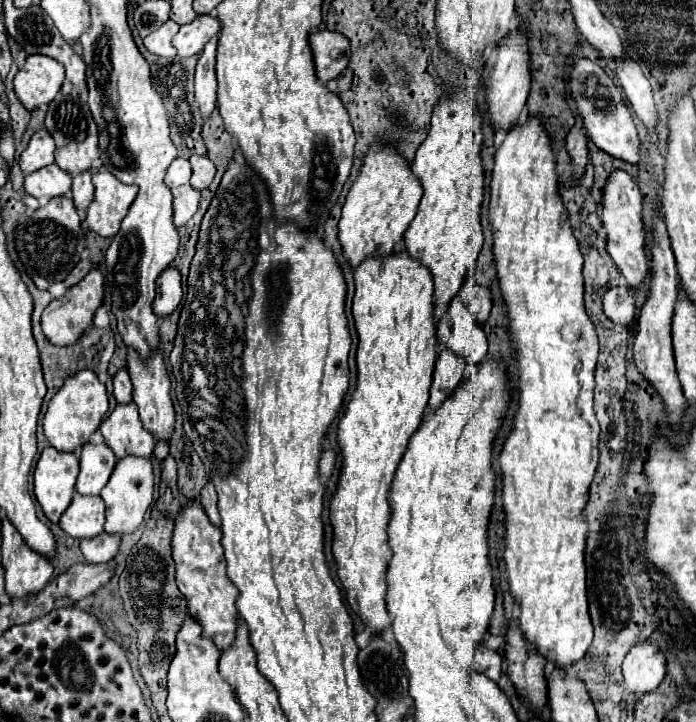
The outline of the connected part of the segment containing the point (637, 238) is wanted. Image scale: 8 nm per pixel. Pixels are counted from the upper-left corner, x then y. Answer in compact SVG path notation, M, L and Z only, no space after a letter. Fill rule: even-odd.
M614 168L606 178L602 190L602 226L606 228L606 250L612 256L618 270L624 274L628 284L636 288L648 272L648 260L644 252L644 228L642 228L642 194L634 178L620 168Z

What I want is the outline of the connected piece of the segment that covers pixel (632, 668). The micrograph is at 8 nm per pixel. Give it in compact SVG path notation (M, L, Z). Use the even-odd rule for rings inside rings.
M652 642L636 644L622 664L624 686L634 696L652 692L666 674L666 656Z

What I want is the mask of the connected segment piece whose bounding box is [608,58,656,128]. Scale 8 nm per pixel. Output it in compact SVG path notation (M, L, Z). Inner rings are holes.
M624 58L624 60L610 60L608 66L614 78L622 84L624 94L630 100L630 106L636 112L636 116L648 128L652 128L656 124L656 108L654 108L654 98L648 78L638 68L640 64L632 58Z

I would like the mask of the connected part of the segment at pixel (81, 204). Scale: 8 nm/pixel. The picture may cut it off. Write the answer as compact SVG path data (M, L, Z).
M82 172L72 180L72 200L80 210L88 210L90 202L94 202L94 186L90 182L90 172Z

